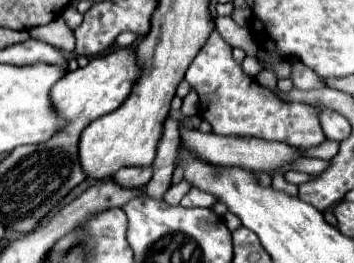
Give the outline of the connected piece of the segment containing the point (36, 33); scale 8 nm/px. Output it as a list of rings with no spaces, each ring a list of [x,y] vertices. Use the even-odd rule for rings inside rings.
[[[57,17],[57,19],[53,19],[47,25],[29,29],[29,35],[33,39],[43,41],[43,43],[49,43],[49,45],[61,49],[61,51],[73,51],[75,49],[75,35],[67,27],[67,23],[63,21],[63,17]]]

